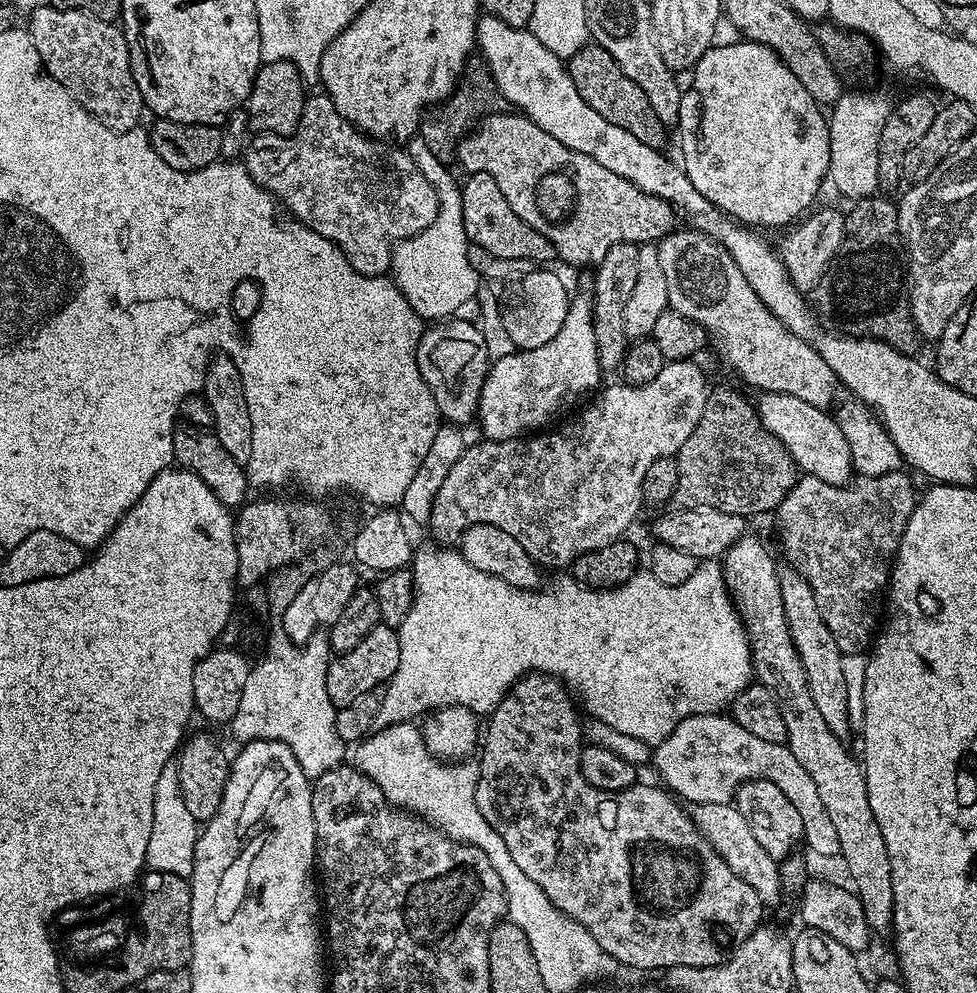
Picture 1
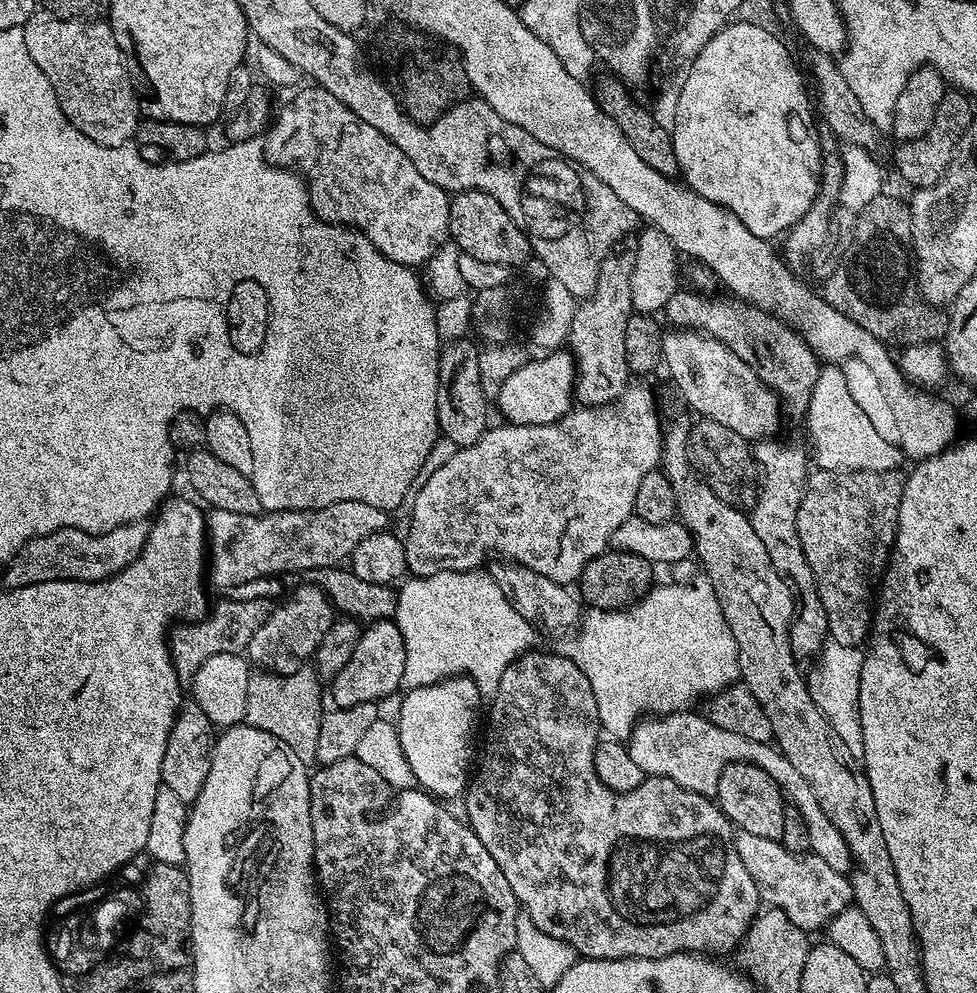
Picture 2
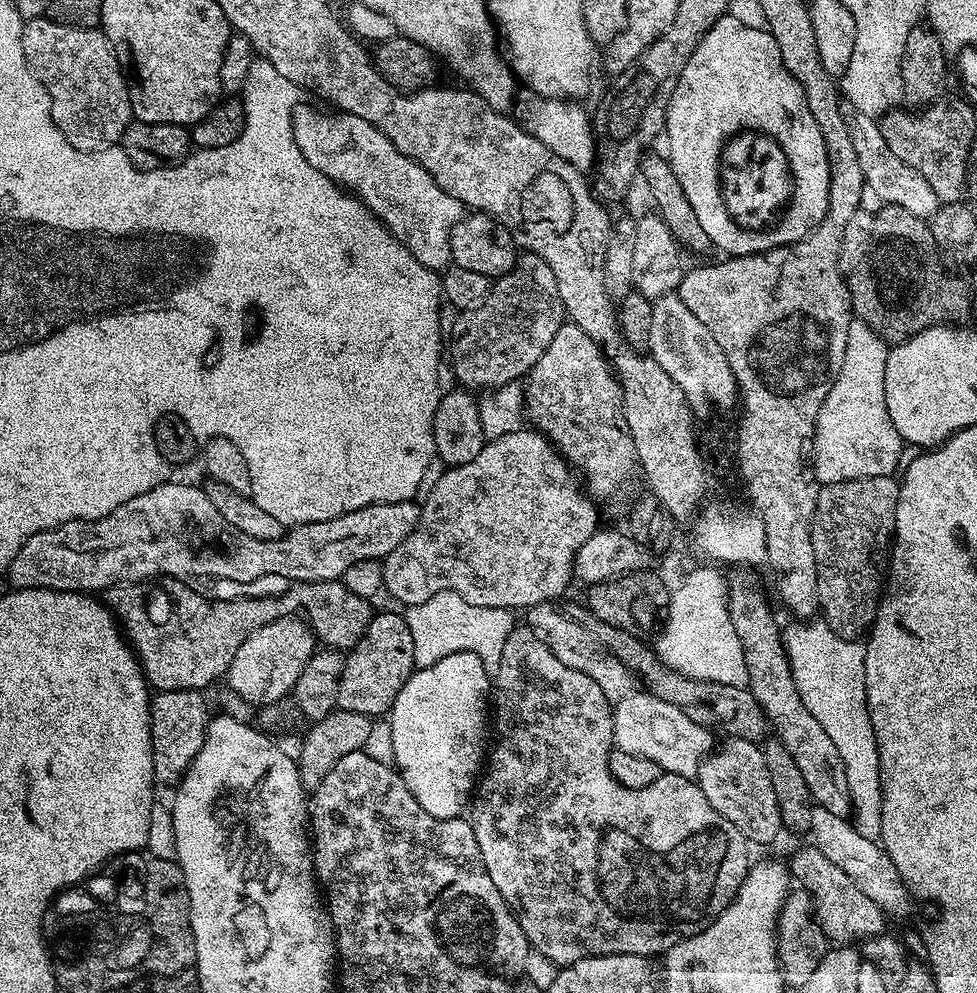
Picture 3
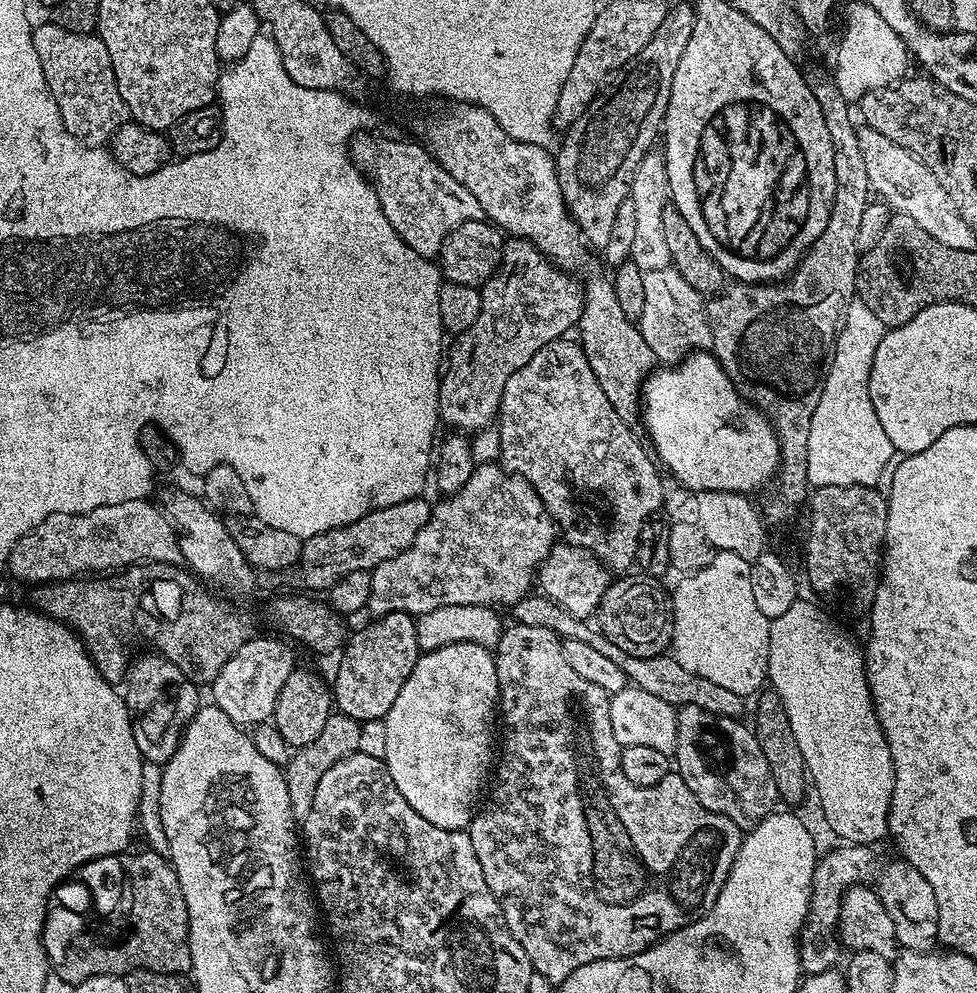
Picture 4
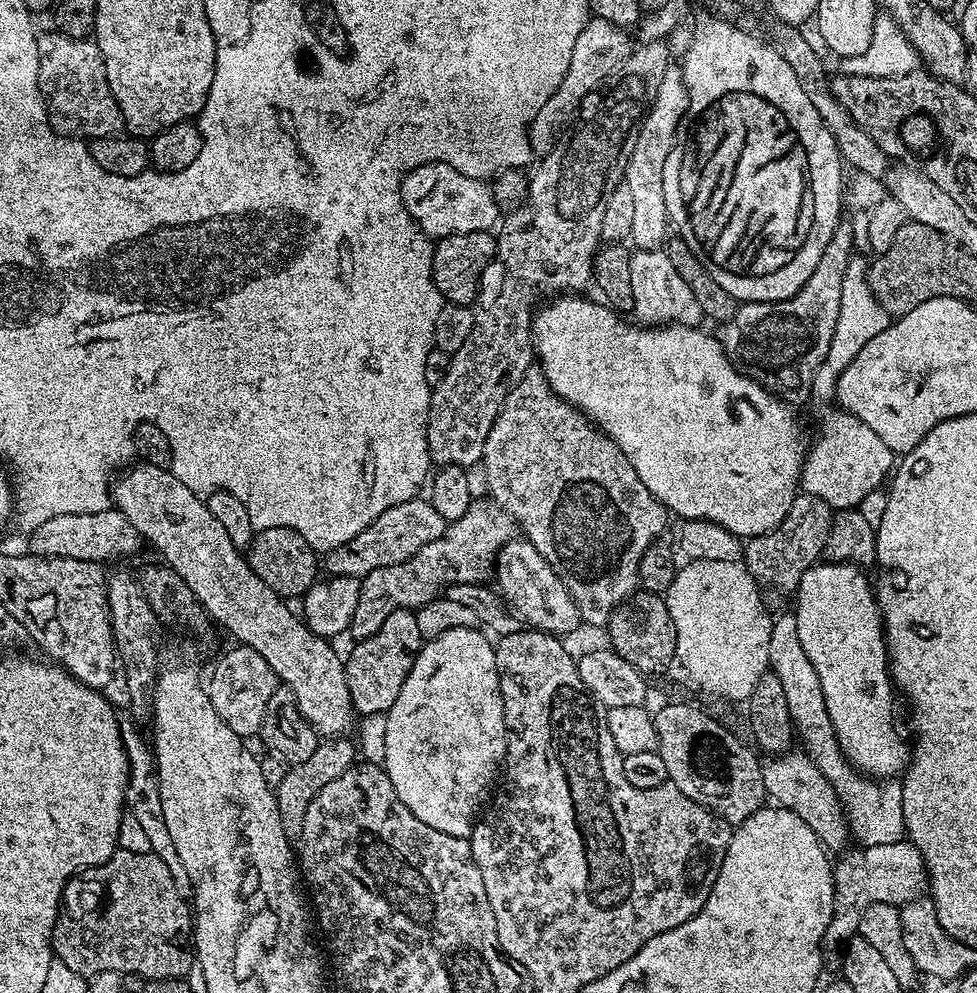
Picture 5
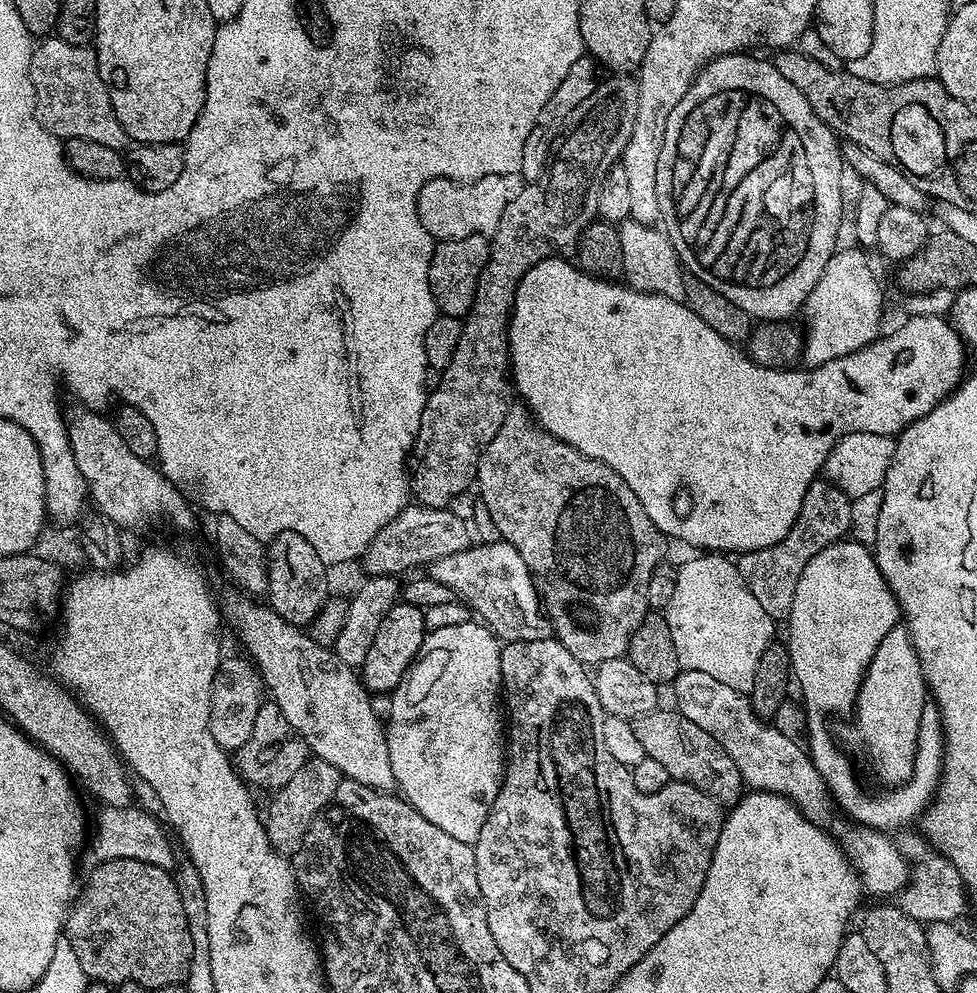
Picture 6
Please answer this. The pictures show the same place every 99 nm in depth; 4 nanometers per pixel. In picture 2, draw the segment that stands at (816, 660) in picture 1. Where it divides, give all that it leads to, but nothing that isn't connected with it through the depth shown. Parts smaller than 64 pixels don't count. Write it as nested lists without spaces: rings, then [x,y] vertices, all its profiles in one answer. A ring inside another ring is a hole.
[[[780,438],[761,439],[755,445],[754,455],[760,473],[756,505],[750,510],[750,519],[762,546],[766,546],[766,554],[770,554],[770,562],[774,562],[774,570],[778,570],[778,578],[786,582],[794,601],[792,621],[788,623],[792,653],[797,661],[811,661],[820,655],[829,639],[829,630],[814,571],[806,560],[798,536],[798,508],[809,478],[810,460],[804,457],[802,449],[792,444],[783,444]]]

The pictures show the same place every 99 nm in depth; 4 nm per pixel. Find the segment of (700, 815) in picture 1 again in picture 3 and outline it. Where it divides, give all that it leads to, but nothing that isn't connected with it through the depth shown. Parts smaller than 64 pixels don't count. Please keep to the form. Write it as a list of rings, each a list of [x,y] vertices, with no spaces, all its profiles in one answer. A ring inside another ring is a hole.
[[[807,846],[790,863],[790,872],[793,877],[796,876],[801,880],[803,887],[814,897],[814,911],[816,921],[820,923],[820,929],[827,934],[829,941],[835,942],[840,946],[848,946],[857,940],[863,942],[870,936],[881,935],[885,931],[884,920],[886,921],[885,912],[858,886],[854,886],[852,879],[838,870],[826,854],[822,854],[815,846]]]

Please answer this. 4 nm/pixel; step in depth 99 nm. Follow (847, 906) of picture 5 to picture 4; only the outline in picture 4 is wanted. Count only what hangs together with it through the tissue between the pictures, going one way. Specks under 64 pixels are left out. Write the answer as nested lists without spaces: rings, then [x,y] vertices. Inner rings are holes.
[[[848,844],[847,846],[840,846],[842,848],[836,848],[833,852],[828,852],[819,857],[816,862],[816,870],[814,872],[814,878],[812,879],[812,897],[808,903],[810,909],[808,919],[804,921],[804,929],[800,932],[800,967],[807,975],[813,976],[814,974],[822,974],[823,972],[831,972],[837,967],[836,959],[839,958],[840,952],[842,953],[842,945],[840,943],[840,904],[844,901],[844,893],[853,886],[864,886],[869,882],[875,881],[878,876],[878,868],[876,872],[876,848],[872,846],[865,846],[863,844]]]

